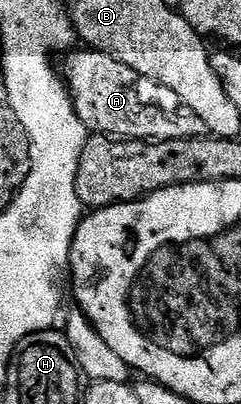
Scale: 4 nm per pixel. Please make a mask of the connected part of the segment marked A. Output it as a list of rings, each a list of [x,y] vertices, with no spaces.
[[[82,48],[71,58],[71,78],[69,89],[75,103],[75,110],[88,131],[99,136],[134,140],[137,142],[164,142],[165,140],[181,140],[179,134],[167,134],[167,130],[155,130],[155,134],[147,134],[147,126],[155,122],[179,122],[179,118],[187,118],[187,122],[199,122],[199,126],[187,126],[187,130],[195,130],[195,138],[204,137],[208,133],[205,120],[193,112],[185,100],[173,88],[161,84],[144,74],[138,74],[129,64],[121,64],[111,54],[103,50]]]

